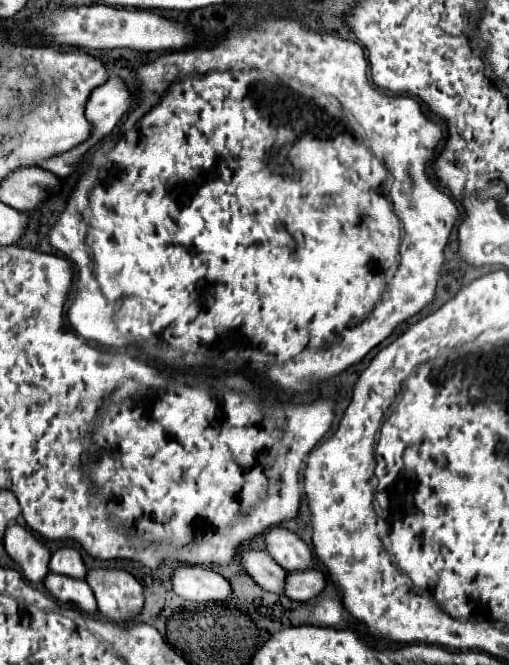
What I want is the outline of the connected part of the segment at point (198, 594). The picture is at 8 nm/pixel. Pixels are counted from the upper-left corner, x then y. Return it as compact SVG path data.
M179 566L173 574L173 590L197 604L227 602L233 596L231 584L217 572L203 566Z

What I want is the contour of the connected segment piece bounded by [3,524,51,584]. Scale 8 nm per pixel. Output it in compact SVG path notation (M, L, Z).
M13 524L5 532L5 550L21 566L29 582L43 582L49 572L51 552L23 526Z

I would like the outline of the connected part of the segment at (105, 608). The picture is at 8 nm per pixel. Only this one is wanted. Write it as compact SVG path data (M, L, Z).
M89 570L87 584L97 598L99 612L115 624L125 624L143 610L143 588L125 570Z

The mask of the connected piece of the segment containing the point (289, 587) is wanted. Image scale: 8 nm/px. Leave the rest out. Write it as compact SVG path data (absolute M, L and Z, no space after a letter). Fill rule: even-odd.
M303 570L303 572L289 572L287 584L285 584L285 594L291 600L297 602L307 602L315 598L317 594L323 592L327 580L321 570Z

